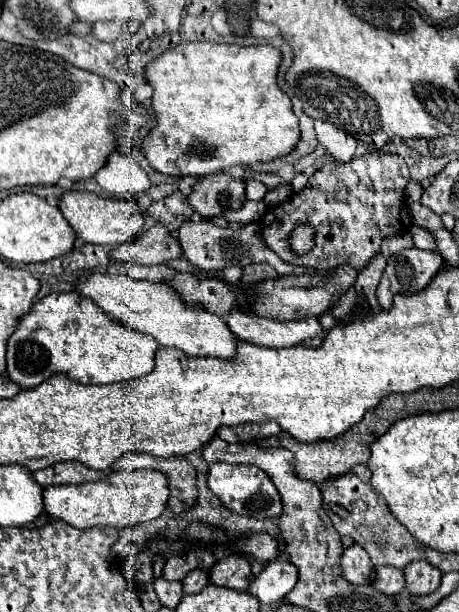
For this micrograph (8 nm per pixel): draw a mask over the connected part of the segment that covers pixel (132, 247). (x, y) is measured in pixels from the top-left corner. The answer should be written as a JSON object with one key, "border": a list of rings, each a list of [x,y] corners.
{"border":[[[162,224],[152,226],[136,240],[112,250],[112,260],[142,264],[142,266],[164,264],[178,256],[182,256],[182,248],[178,240],[168,232],[168,228],[164,228]]]}

